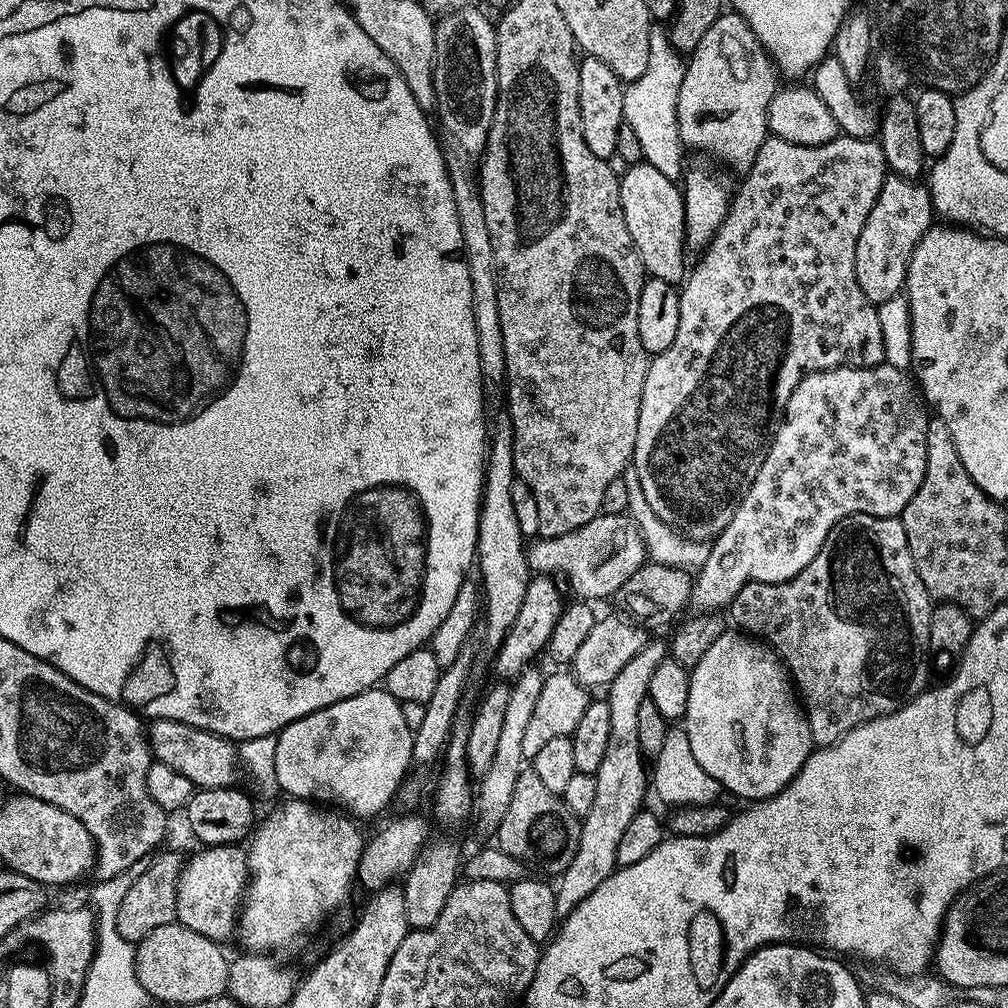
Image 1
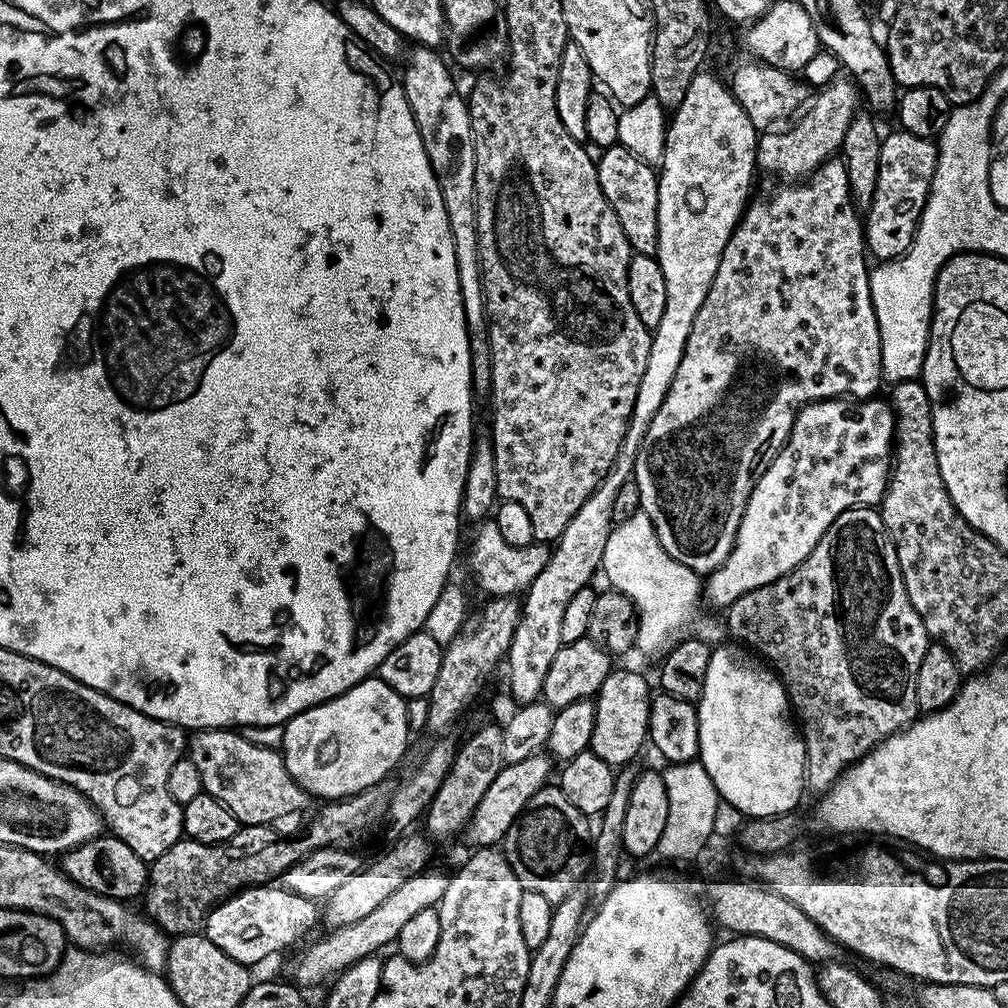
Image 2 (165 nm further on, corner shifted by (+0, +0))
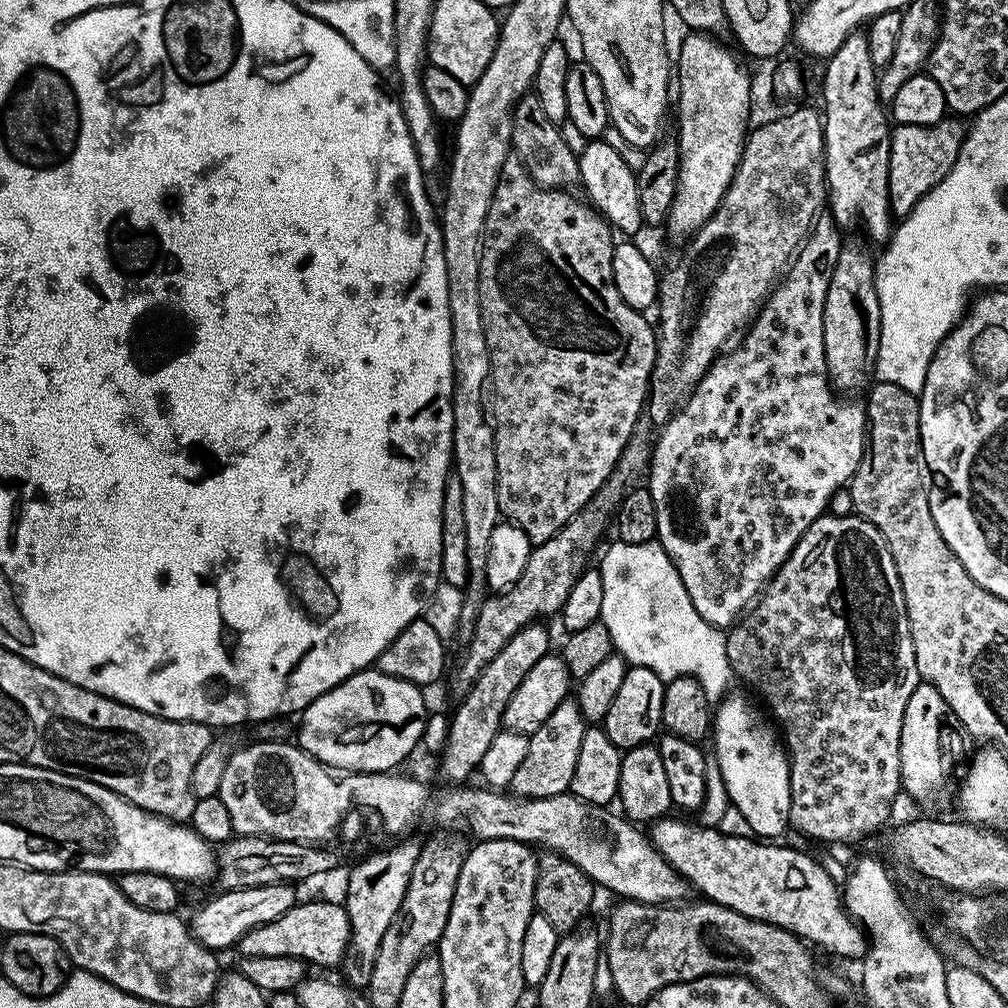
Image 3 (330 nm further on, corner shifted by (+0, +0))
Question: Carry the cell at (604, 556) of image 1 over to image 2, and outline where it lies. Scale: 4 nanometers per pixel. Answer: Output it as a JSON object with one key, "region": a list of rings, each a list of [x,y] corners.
{"region":[[[485,518],[475,525],[476,533],[472,536],[472,553],[468,556],[468,564],[472,567],[472,576],[482,591],[489,597],[516,596],[528,591],[528,588],[542,574],[550,555],[547,543],[533,542],[522,546],[510,546],[506,538],[502,538],[502,530],[498,530],[495,519]]]}

